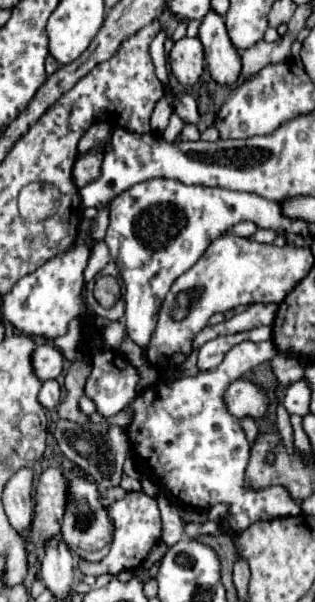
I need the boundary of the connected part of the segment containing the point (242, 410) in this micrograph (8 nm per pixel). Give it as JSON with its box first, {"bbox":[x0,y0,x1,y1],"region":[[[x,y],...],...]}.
{"bbox":[224,378,270,420],"region":[[[238,378],[236,382],[230,384],[230,388],[226,390],[224,396],[230,414],[238,416],[238,418],[252,418],[252,420],[260,420],[266,416],[266,410],[270,406],[270,398],[268,394],[262,390],[262,386],[258,386],[256,382],[248,380],[248,378]]]}

